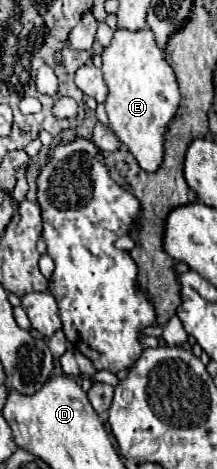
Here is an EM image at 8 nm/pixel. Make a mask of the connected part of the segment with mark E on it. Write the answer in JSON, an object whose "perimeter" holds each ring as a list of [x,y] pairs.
{"perimeter":[[[117,29],[111,45],[103,51],[101,71],[109,87],[105,109],[115,135],[137,159],[143,171],[159,171],[165,157],[169,123],[179,109],[181,93],[173,69],[165,63],[165,53],[157,47],[153,33],[149,29],[135,33]]]}

